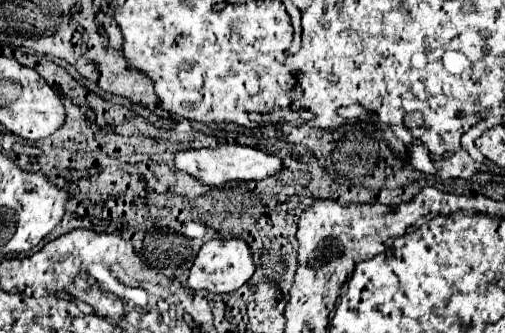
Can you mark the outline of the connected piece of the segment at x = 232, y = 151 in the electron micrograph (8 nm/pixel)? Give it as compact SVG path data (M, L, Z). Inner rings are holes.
M220 145L214 149L188 149L180 151L174 157L176 167L180 171L190 173L198 181L206 185L224 185L228 181L258 181L272 177L282 171L282 161L278 155L268 155L256 147L246 147L246 145Z

